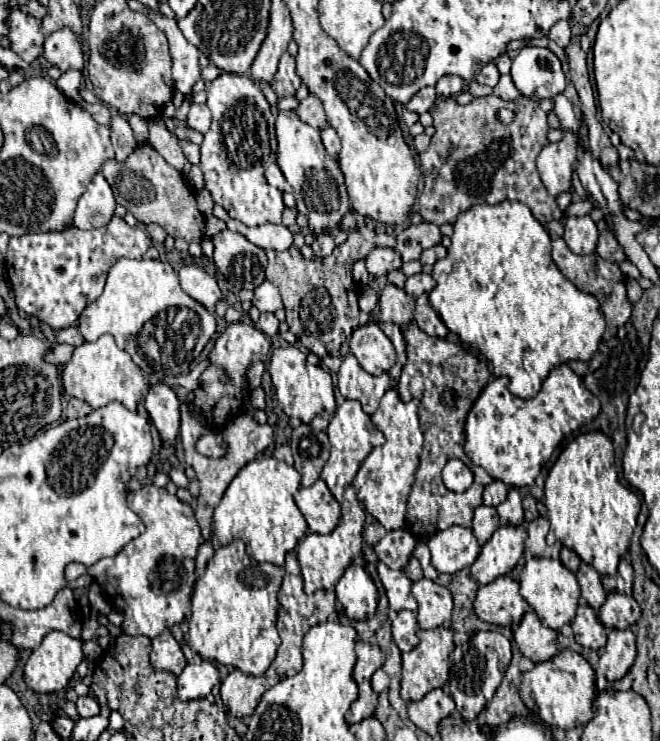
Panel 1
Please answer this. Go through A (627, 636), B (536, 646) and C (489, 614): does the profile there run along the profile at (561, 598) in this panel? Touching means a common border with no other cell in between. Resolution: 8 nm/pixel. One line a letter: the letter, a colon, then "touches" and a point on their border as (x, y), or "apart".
A: apart
B: touches (542, 622)
C: touches (522, 595)

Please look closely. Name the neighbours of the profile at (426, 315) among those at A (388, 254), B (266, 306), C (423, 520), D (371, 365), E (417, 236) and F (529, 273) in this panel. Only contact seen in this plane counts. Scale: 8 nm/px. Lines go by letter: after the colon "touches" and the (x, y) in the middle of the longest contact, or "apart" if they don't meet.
A: apart
B: apart
C: touches (426, 332)
D: apart
E: apart
F: touches (438, 314)

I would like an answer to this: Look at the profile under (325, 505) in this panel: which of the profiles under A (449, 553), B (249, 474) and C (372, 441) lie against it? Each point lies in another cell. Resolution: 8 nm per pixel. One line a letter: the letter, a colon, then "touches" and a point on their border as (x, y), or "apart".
A: apart
B: touches (300, 510)
C: touches (329, 490)

